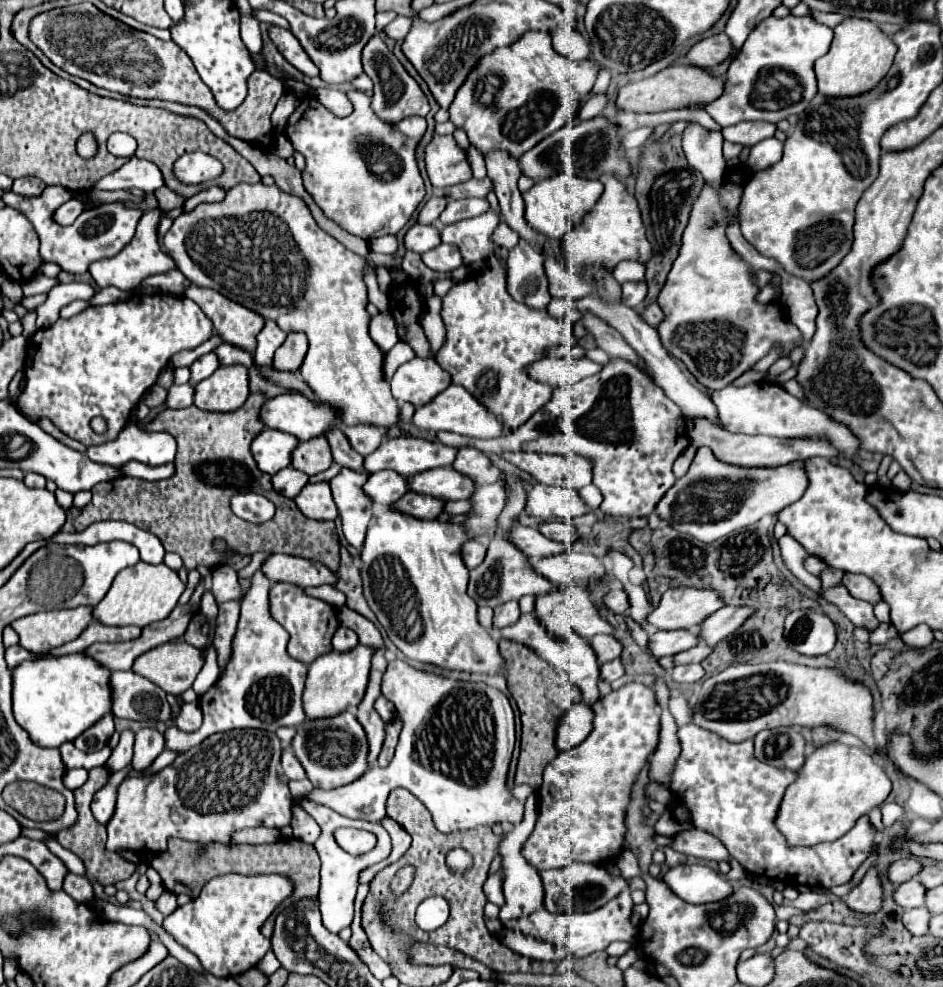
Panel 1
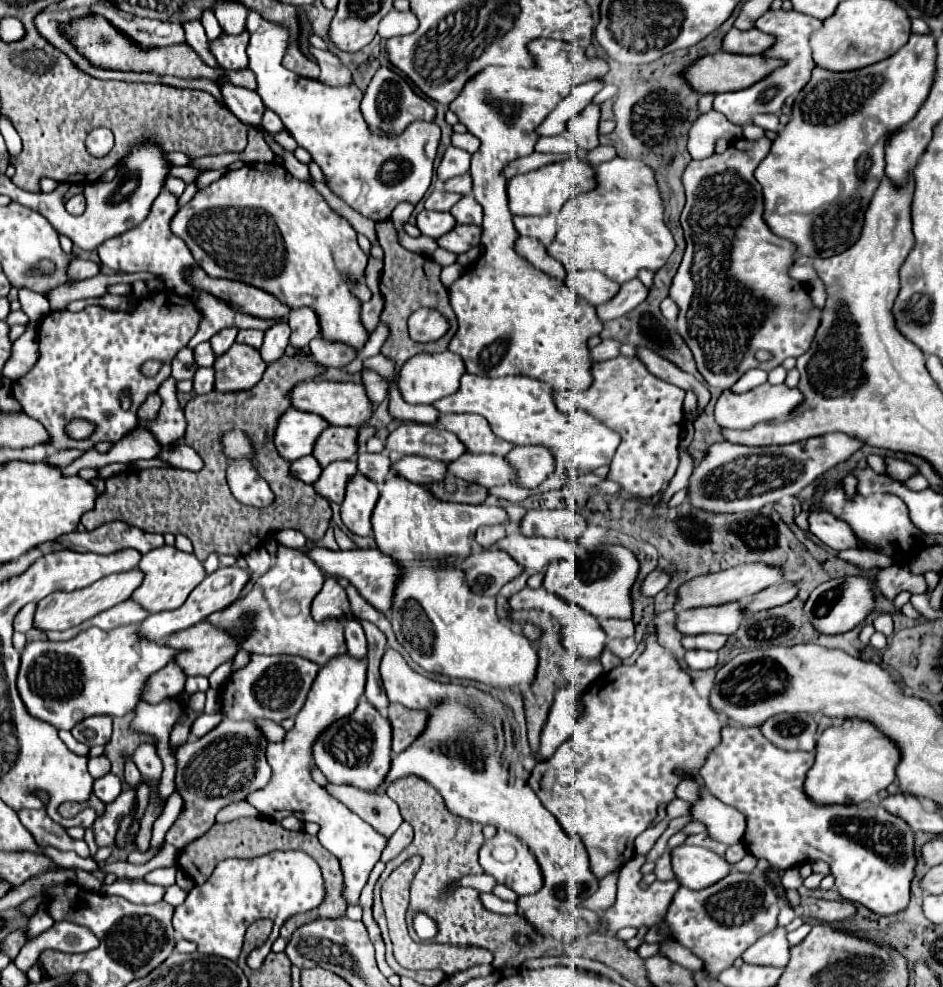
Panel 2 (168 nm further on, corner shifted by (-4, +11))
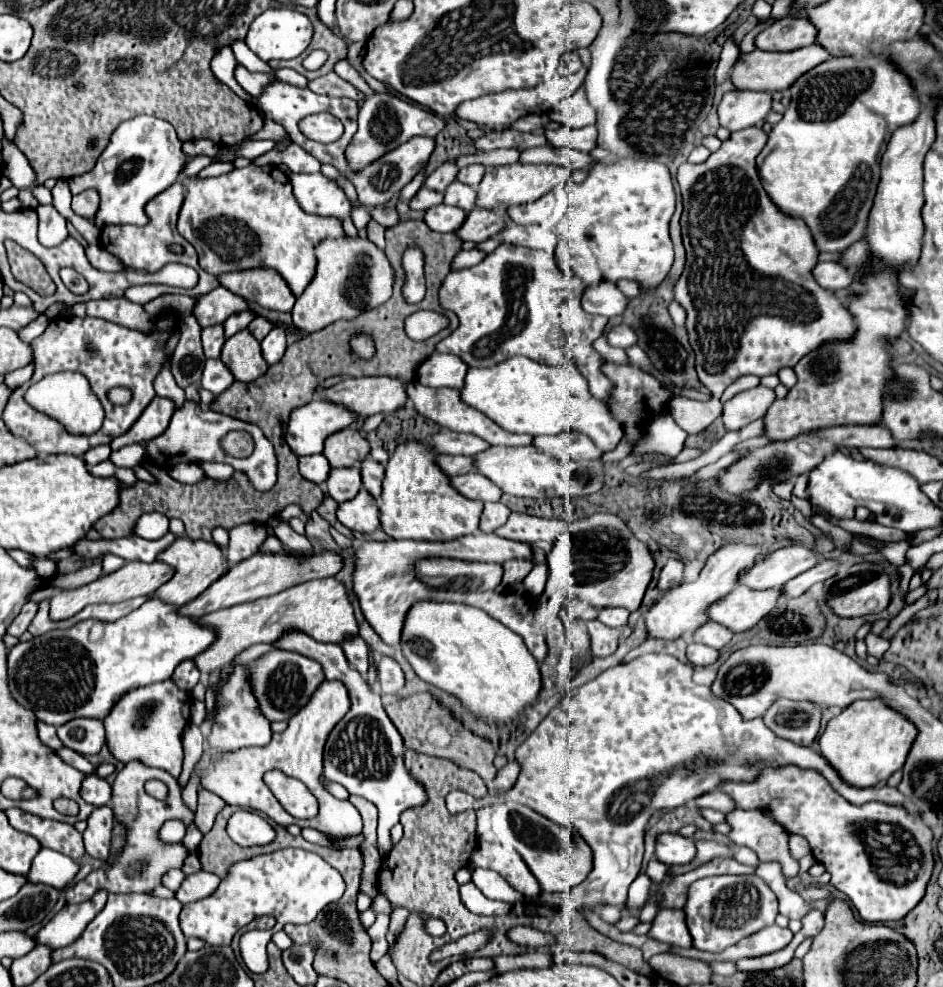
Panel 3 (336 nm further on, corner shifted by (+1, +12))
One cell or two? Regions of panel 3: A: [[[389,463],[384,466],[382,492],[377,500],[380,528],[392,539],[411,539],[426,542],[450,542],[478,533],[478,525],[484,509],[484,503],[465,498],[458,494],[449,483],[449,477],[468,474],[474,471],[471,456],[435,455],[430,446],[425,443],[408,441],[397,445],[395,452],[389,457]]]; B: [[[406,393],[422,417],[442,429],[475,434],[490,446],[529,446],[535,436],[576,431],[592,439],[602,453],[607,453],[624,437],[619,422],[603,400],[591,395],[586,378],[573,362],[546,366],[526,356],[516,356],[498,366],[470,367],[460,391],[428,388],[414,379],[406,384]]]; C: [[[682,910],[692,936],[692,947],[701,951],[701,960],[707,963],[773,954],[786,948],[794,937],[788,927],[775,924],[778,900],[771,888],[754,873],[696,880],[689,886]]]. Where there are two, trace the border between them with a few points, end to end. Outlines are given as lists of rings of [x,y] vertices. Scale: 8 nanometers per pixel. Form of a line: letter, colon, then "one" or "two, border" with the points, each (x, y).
A: two, border (436, 455), (436, 465), (448, 477)
B: two, border (460, 391), (460, 399), (466, 405), (478, 409), (501, 428), (513, 433), (533, 436)
C: two, border (774, 923), (741, 938), (722, 951), (701, 951)

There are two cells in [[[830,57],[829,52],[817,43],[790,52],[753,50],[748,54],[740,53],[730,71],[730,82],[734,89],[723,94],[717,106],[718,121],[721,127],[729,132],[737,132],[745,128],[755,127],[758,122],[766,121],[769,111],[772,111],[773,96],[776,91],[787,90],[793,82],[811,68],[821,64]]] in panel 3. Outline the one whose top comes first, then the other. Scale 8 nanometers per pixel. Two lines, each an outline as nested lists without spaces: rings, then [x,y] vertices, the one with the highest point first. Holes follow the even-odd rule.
[[[817,43],[805,46],[805,48],[799,48],[798,50],[780,53],[756,49],[748,54],[740,53],[737,61],[734,61],[732,64],[729,79],[734,89],[769,91],[769,93],[774,93],[779,90],[789,89],[797,78],[800,78],[805,72],[817,66],[817,64],[821,64],[821,62],[829,57],[829,52],[822,49]]]
[[[732,89],[723,94],[717,106],[719,124],[731,133],[755,127],[758,122],[766,121],[773,101],[769,91]]]

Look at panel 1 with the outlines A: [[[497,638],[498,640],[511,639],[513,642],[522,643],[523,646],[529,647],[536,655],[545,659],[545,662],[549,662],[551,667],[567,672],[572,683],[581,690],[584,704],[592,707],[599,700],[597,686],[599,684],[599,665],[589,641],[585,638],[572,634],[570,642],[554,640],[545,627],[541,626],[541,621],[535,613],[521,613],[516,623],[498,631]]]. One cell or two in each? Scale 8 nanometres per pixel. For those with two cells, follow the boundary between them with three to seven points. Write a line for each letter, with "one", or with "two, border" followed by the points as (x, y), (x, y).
A: one

